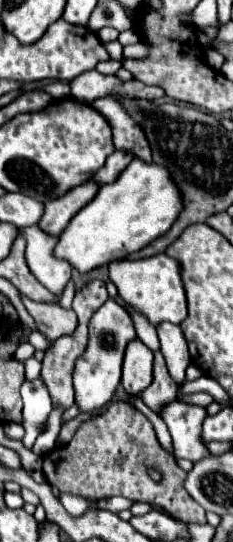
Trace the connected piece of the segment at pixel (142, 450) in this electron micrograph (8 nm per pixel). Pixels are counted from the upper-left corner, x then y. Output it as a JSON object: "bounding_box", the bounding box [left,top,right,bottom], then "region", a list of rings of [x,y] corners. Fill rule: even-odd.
{"bounding_box":[42,401,208,523],"region":[[[112,401],[106,413],[84,421],[68,445],[56,447],[44,457],[42,471],[48,483],[58,487],[60,493],[72,493],[86,499],[108,499],[122,495],[130,501],[160,505],[170,517],[186,523],[208,523],[206,511],[184,489],[186,471],[182,471],[174,457],[160,447],[150,419],[126,401]],[[148,469],[156,469],[162,479],[154,481]],[[148,491],[154,491],[154,499]]]}

